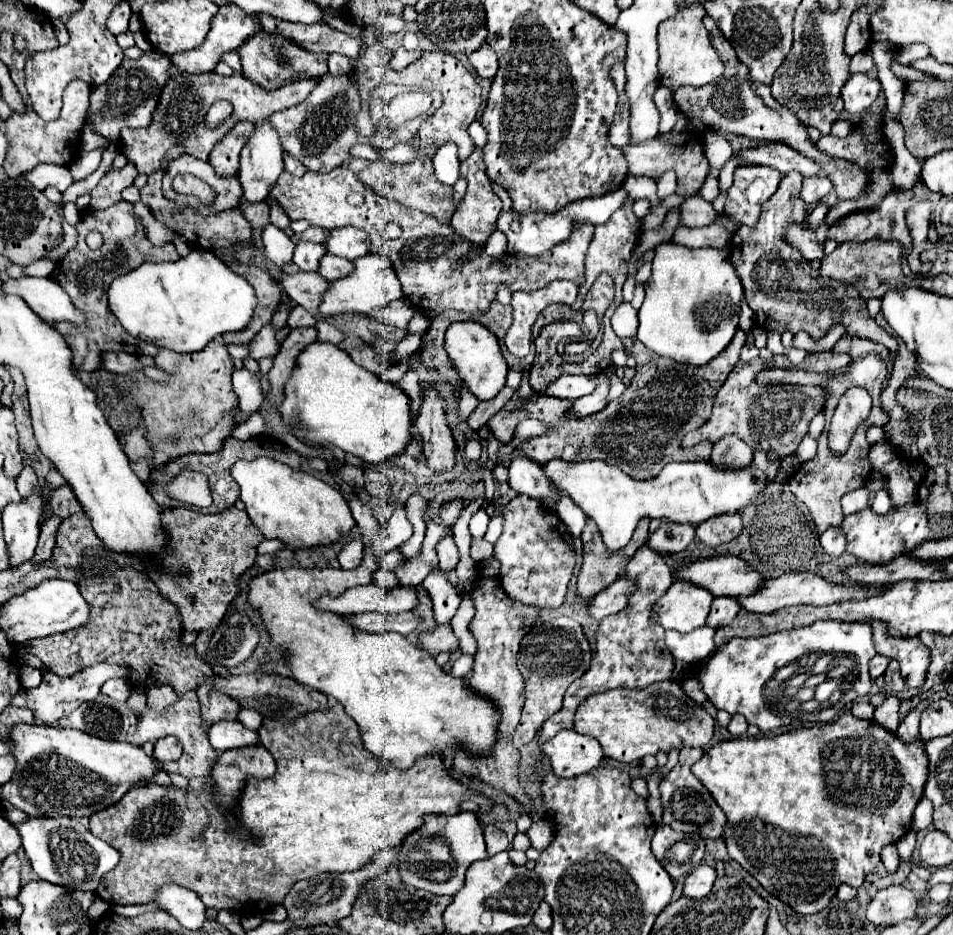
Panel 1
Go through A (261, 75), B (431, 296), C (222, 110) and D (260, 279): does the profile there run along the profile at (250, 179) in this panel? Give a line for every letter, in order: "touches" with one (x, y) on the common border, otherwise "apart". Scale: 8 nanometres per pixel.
A: apart
B: touches (274, 183)
C: apart
D: apart

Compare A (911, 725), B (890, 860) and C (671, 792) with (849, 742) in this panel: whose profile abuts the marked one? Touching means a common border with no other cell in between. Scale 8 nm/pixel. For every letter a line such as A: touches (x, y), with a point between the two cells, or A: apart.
A: touches (902, 741)
B: touches (882, 849)
C: touches (709, 792)

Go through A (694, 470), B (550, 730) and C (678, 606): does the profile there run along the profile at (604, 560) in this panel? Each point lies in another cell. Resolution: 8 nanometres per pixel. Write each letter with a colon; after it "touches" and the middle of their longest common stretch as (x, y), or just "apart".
A: touches (630, 537)
B: touches (632, 557)
C: apart

